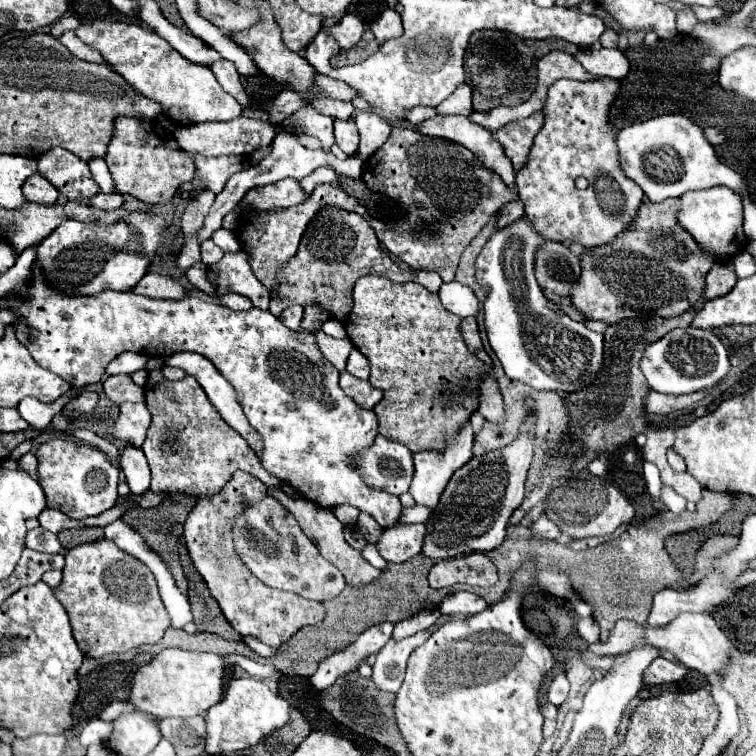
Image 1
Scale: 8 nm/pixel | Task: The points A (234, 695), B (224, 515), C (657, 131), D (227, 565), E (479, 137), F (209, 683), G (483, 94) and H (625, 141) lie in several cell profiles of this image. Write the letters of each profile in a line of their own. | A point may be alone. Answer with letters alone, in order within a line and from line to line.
A
B D
C H
E
F
G

